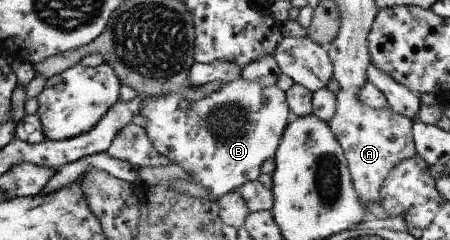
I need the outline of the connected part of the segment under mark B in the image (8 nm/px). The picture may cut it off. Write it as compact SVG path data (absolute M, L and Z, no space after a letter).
M239 78L202 100L188 100L175 94L148 97L142 103L141 115L147 119L146 132L155 149L172 163L178 164L193 180L208 189L209 200L217 201L244 183L259 179L265 160L274 157L282 133L292 120L286 93L276 85L262 86Z

